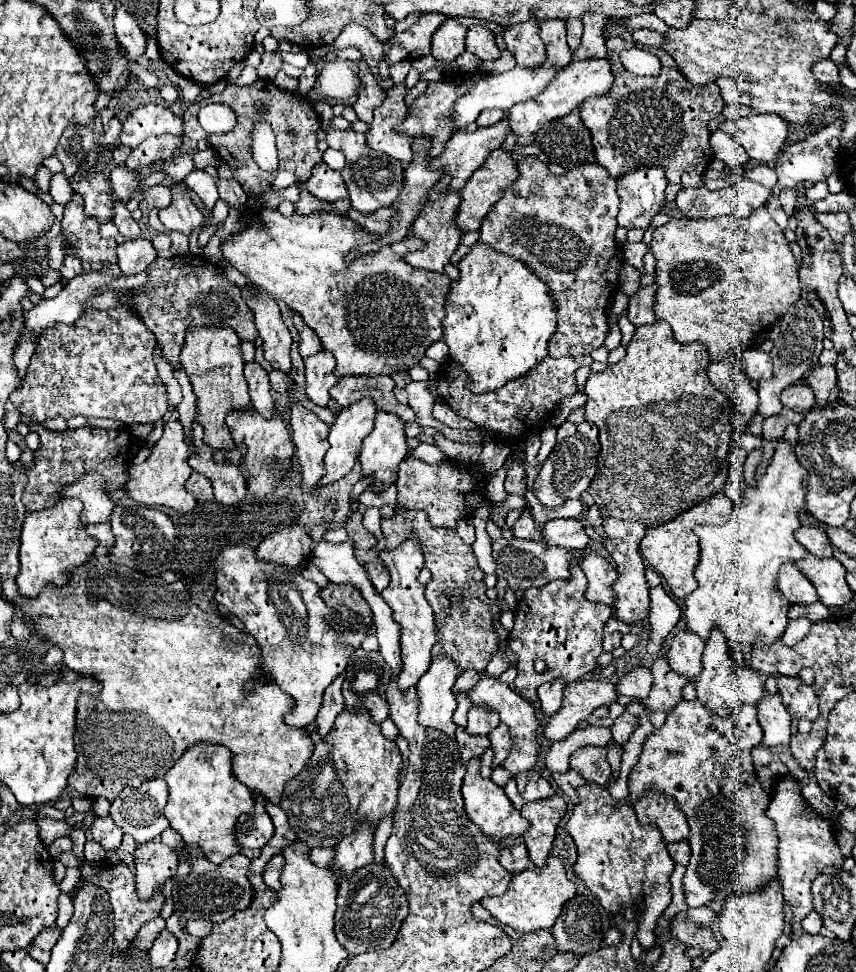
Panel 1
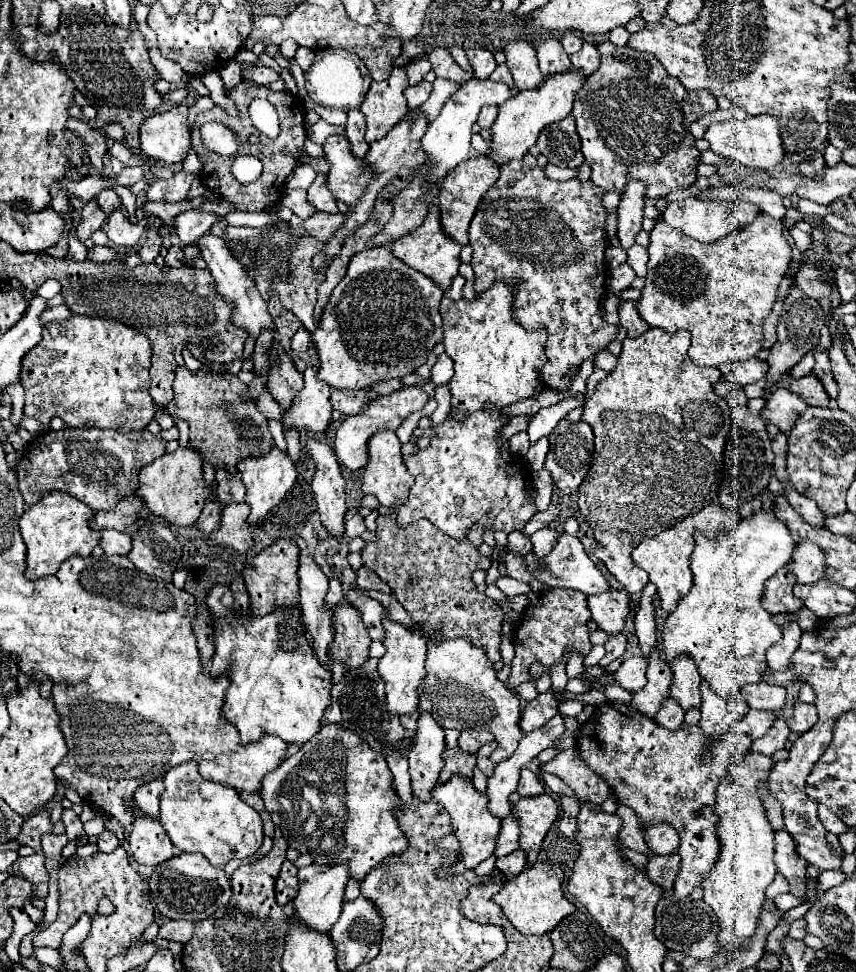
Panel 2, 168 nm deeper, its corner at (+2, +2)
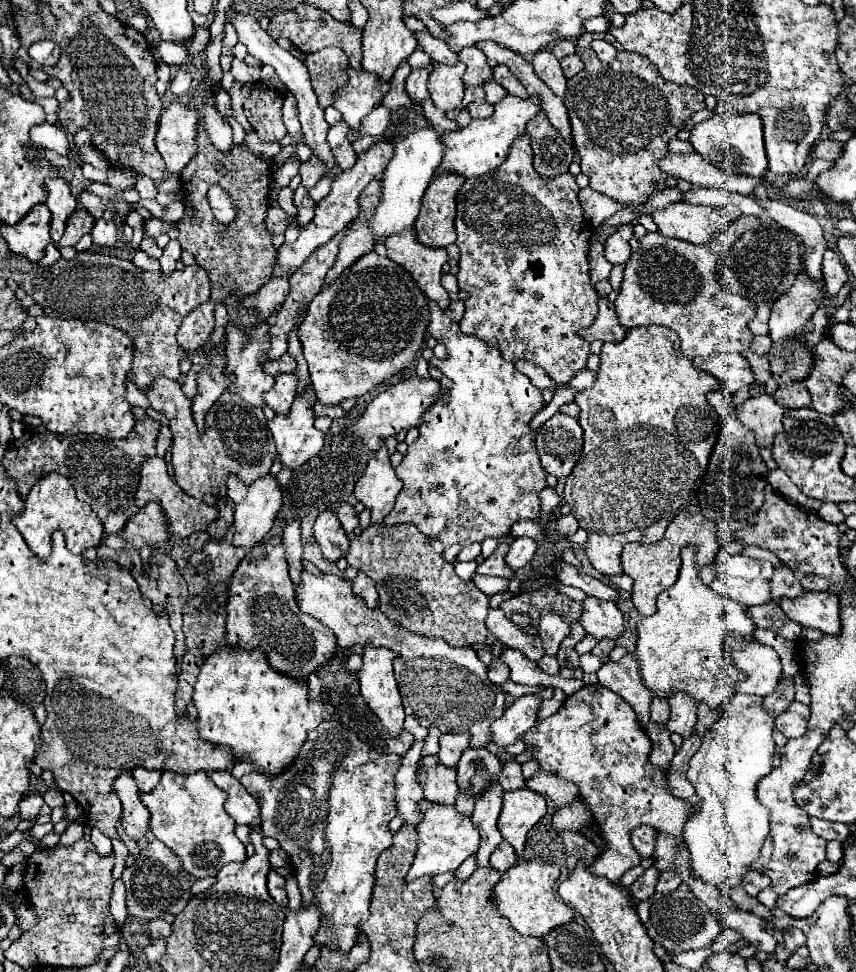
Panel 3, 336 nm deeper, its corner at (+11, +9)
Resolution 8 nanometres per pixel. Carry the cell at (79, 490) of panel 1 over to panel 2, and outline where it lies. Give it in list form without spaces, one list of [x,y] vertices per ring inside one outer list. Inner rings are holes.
[[[127,496],[127,498],[119,498],[119,502],[115,502],[113,510],[99,510],[95,512],[95,516],[89,520],[89,526],[93,530],[101,530],[101,528],[115,528],[127,534],[135,532],[135,518],[137,512],[141,510],[143,500],[139,496]]]

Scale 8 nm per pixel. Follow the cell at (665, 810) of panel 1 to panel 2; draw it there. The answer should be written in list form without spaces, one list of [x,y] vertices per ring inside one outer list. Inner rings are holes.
[[[653,824],[645,828],[645,842],[655,854],[671,854],[679,848],[679,834],[671,824]]]

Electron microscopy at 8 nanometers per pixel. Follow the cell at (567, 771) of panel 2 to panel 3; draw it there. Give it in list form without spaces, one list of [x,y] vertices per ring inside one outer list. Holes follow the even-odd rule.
[[[538,771],[530,781],[526,781],[526,787],[530,791],[550,799],[554,809],[566,807],[574,799],[578,799],[578,789],[574,789],[572,783],[558,779],[558,775],[546,775],[546,771]]]

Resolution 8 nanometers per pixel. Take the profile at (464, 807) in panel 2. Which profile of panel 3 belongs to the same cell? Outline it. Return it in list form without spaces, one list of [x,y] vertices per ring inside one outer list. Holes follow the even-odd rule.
[[[422,799],[420,811],[422,811],[422,821],[418,823],[418,845],[406,881],[414,881],[424,875],[434,877],[438,873],[458,869],[458,865],[462,865],[470,855],[474,855],[474,851],[478,851],[480,843],[478,829],[474,829],[470,817],[458,815],[454,807],[430,807],[430,803],[424,803]]]

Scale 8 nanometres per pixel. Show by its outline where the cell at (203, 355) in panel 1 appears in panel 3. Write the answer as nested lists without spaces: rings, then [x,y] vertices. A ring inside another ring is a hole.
[[[158,379],[148,391],[144,391],[144,395],[148,397],[148,403],[164,413],[170,423],[170,431],[172,431],[172,465],[174,465],[174,471],[176,471],[176,483],[192,497],[196,499],[202,499],[204,503],[210,503],[210,505],[218,505],[218,501],[226,499],[226,479],[228,475],[236,475],[242,483],[254,483],[256,479],[260,477],[266,477],[270,473],[270,467],[276,459],[276,445],[274,445],[274,439],[270,435],[270,429],[268,429],[268,419],[264,417],[262,409],[258,407],[228,407],[220,403],[214,405],[214,409],[210,409],[210,413],[206,415],[206,429],[204,433],[198,433],[198,429],[194,427],[194,419],[190,415],[190,399],[186,399],[182,395],[182,387],[178,385],[178,381],[172,381],[172,379]]]

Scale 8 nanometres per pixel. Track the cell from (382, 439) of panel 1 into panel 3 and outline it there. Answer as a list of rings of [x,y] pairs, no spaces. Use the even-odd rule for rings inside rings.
[[[382,445],[374,459],[370,459],[364,475],[354,487],[354,497],[364,503],[372,513],[372,523],[382,523],[384,517],[392,511],[394,501],[402,489],[402,481],[396,477],[386,445]]]

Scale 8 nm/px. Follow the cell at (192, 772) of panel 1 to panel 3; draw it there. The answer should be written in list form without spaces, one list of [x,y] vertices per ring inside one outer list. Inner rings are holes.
[[[164,771],[160,785],[140,795],[150,811],[150,833],[160,839],[182,861],[182,869],[196,879],[212,877],[226,863],[242,863],[248,857],[244,843],[234,835],[234,819],[224,811],[226,797],[228,795],[216,787],[204,771],[192,775]]]

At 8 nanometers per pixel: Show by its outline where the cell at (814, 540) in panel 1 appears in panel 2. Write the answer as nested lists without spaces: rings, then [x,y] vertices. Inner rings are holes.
[[[801,540],[795,548],[795,558],[789,562],[789,570],[799,584],[813,584],[825,574],[825,552],[811,540]]]

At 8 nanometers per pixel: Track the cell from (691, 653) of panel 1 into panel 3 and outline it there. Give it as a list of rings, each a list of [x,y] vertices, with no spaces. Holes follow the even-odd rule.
[[[674,695],[674,699],[670,699],[670,711],[672,715],[666,729],[680,737],[692,737],[696,733],[696,703],[688,695]]]

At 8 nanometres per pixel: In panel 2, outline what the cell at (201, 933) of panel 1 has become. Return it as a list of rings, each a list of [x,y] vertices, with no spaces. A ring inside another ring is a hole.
[[[165,918],[161,924],[161,930],[159,930],[159,936],[165,940],[175,940],[175,942],[185,944],[187,940],[191,940],[193,932],[195,932],[195,922]]]

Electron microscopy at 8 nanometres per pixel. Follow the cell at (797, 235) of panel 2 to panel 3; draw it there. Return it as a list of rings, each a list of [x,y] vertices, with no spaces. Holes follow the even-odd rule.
[[[800,273],[792,289],[772,305],[770,315],[770,339],[788,339],[796,337],[806,321],[822,303],[822,285],[810,275]]]

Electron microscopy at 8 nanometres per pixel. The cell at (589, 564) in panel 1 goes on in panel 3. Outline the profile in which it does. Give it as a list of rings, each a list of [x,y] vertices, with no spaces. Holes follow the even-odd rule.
[[[588,597],[582,607],[584,613],[580,623],[588,635],[596,639],[618,639],[622,635],[622,611],[616,607],[616,603]]]

